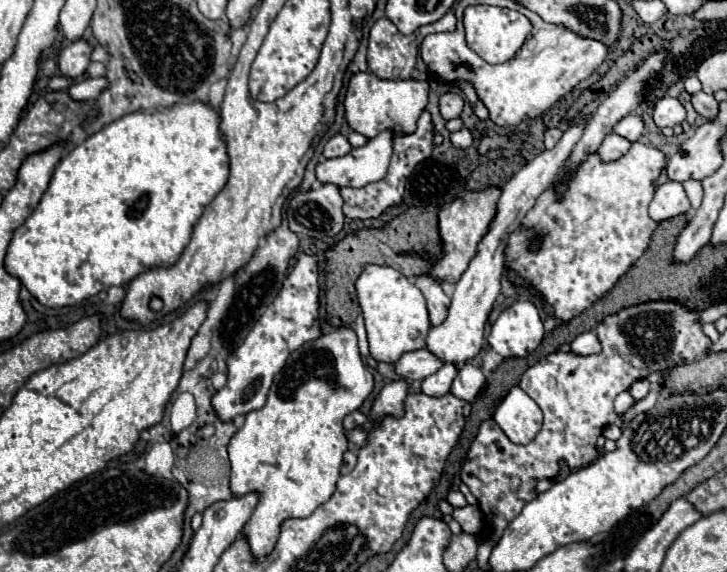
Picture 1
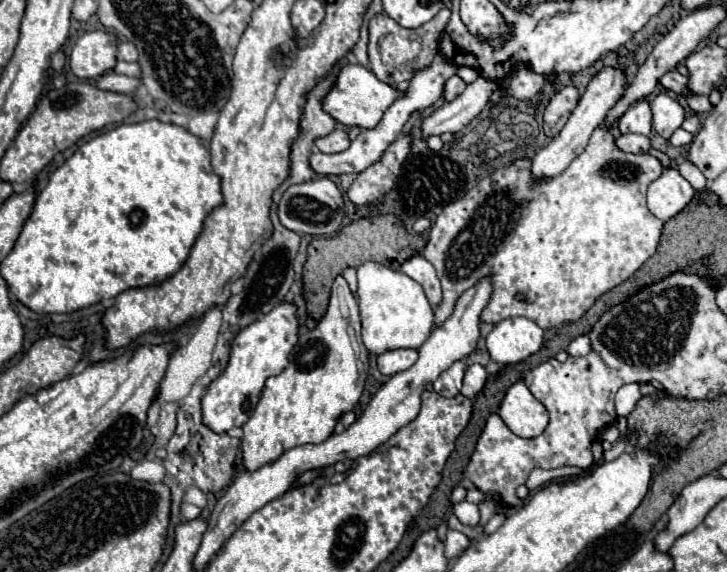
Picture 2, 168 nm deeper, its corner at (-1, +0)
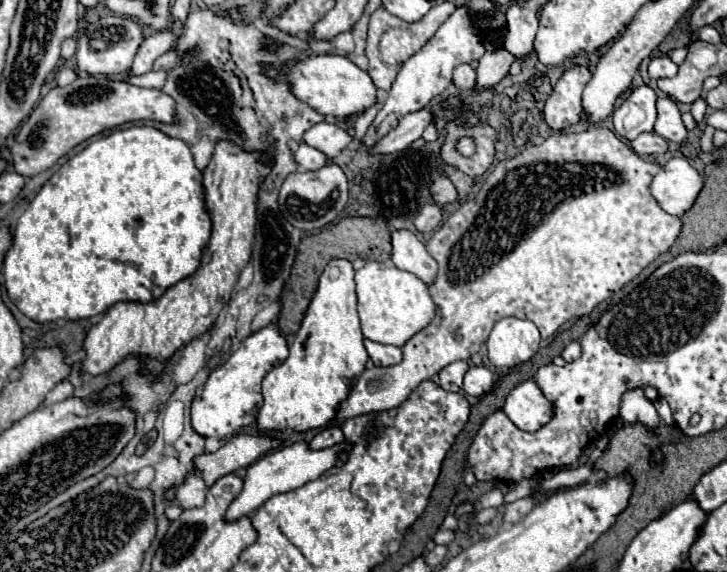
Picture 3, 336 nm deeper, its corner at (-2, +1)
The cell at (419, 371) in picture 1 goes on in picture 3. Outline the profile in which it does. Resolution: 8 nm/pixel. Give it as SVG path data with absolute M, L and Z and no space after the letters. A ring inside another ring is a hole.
M365 340L365 350L367 350L367 354L375 366L391 366L391 364L401 362L401 358L403 358L401 348L371 342L371 340Z

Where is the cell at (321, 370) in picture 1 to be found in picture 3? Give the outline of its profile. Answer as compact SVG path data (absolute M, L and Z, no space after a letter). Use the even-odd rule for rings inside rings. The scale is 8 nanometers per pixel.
M333 258L319 276L317 290L305 310L301 328L289 346L289 358L263 378L263 406L257 426L263 432L285 432L293 428L307 432L327 426L339 402L347 398L355 378L369 360L357 316L355 270L349 260Z

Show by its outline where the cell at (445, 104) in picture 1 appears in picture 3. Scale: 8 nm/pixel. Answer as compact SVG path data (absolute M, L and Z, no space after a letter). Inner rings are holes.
M459 64L453 72L453 84L459 90L471 90L475 86L475 80L477 80L477 72L469 64Z

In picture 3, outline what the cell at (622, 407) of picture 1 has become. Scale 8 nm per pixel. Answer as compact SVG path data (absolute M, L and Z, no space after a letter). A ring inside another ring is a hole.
M629 390L623 396L619 416L629 424L639 422L639 424L643 424L643 426L647 426L651 430L659 428L659 424L661 424L661 418L659 418L653 402L645 398L643 390Z

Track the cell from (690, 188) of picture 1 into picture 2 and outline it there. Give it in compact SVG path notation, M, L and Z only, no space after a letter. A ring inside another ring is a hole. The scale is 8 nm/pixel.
M680 163L678 165L678 171L680 171L680 175L694 187L694 191L696 193L704 193L706 191L706 177L692 165L692 163Z

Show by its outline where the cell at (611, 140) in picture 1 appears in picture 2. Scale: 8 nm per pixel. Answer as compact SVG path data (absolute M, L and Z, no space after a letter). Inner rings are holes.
M618 135L616 147L624 153L646 153L650 151L650 139L644 135Z

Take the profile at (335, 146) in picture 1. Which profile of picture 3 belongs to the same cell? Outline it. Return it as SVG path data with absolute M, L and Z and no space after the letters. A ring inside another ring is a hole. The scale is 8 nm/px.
M321 122L311 126L305 134L303 134L305 144L321 150L327 158L335 158L353 138L339 128L337 124L329 124L329 122Z

